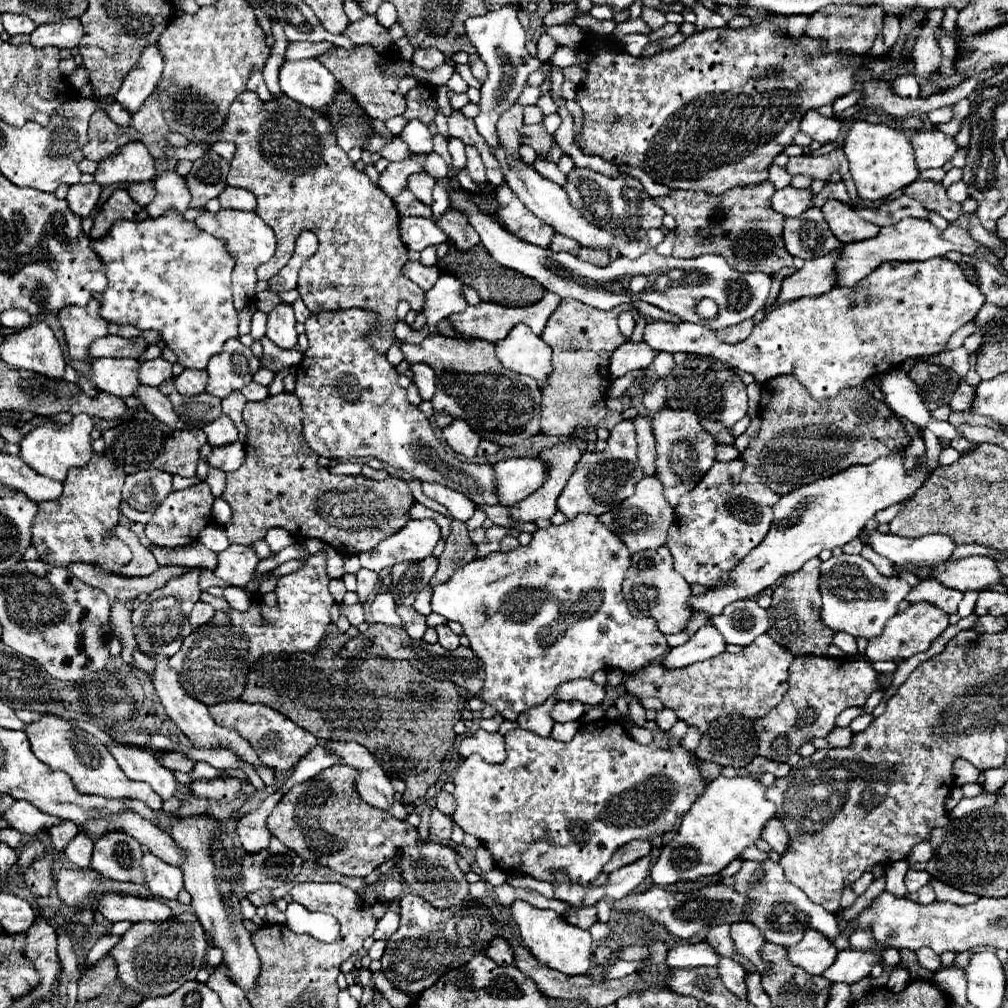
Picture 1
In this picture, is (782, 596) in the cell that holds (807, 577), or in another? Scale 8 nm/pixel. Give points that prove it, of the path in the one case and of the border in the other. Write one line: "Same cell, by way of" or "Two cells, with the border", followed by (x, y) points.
Same cell, by way of (797, 588), (789, 596)

